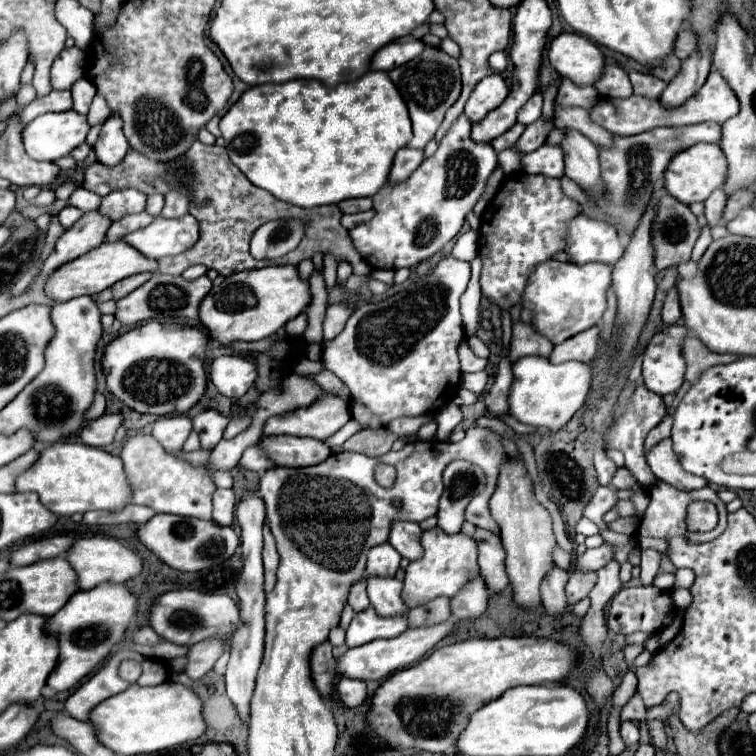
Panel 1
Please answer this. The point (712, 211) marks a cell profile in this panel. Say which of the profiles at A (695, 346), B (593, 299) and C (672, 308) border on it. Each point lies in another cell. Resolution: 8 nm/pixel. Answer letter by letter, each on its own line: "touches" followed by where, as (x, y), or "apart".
A: apart
B: apart
C: apart

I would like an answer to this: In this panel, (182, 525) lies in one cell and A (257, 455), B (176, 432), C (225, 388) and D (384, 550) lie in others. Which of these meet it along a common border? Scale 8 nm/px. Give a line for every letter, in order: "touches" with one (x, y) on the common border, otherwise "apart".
A: apart
B: apart
C: apart
D: apart

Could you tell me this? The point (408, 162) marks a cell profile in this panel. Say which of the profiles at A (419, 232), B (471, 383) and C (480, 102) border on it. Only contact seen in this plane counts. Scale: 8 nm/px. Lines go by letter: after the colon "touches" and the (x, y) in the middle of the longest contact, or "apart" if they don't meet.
A: touches (409, 176)
B: apart
C: apart

